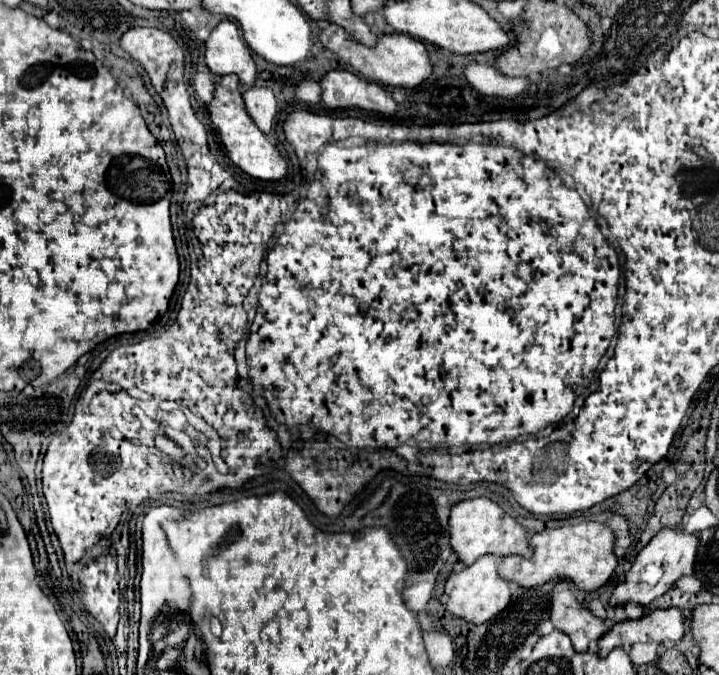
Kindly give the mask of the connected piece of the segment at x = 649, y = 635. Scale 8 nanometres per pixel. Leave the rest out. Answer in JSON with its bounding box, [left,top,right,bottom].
[598,609,684,657]

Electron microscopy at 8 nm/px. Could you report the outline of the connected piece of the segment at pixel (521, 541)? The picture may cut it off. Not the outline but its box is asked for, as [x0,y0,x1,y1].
[450,497,532,565]

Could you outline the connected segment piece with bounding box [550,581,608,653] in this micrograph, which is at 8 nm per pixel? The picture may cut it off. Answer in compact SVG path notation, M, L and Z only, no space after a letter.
M560 581L552 591L550 621L554 629L566 633L572 639L572 645L578 653L588 651L590 641L598 641L608 631L604 621L594 617L576 601L572 585L564 581Z

